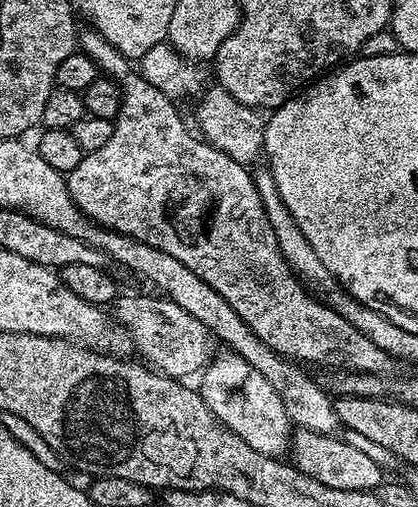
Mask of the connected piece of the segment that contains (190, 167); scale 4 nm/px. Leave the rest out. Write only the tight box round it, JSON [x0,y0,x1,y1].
[67,29,395,375]

